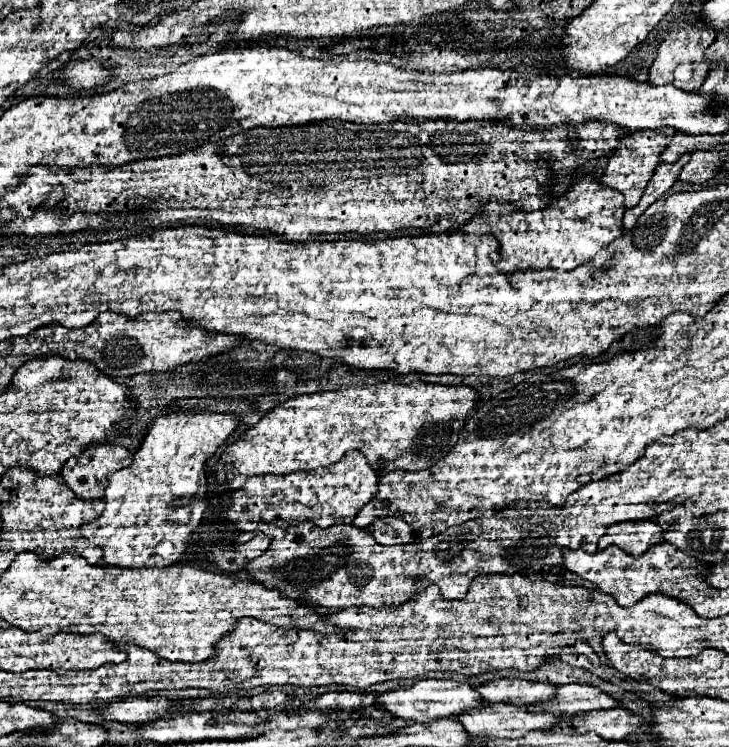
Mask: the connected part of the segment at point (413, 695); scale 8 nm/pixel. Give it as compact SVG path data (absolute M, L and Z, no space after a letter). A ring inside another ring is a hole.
M422 679L422 681L416 681L410 687L400 687L396 691L382 693L374 701L374 705L394 713L394 717L400 717L400 719L408 719L408 721L414 721L414 723L430 723L430 721L436 721L436 719L456 717L458 713L464 713L466 709L474 709L474 707L478 709L478 705L482 705L482 701L478 701L478 691L468 683Z

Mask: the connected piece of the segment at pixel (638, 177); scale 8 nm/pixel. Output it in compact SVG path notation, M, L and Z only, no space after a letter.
M632 131L630 137L626 137L626 141L622 141L622 147L618 149L618 153L614 153L604 169L604 175L600 177L602 185L608 185L616 191L620 191L626 199L624 199L624 207L632 209L640 197L642 197L642 189L646 189L654 169L658 167L658 157L662 153L662 149L668 145L670 137L662 135L660 131Z

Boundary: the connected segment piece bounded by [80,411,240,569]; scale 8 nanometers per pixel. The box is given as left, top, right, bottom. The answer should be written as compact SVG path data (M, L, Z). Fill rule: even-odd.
M170 413L164 417L158 417L142 441L142 447L134 453L134 463L130 467L124 467L116 473L110 473L104 503L106 509L102 517L98 517L92 523L84 523L80 527L82 537L92 541L104 551L104 561L108 565L116 567L168 567L174 563L180 563L186 557L186 549L192 543L192 535L202 525L202 515L208 507L206 499L206 475L204 475L204 463L208 457L216 453L216 449L232 435L232 431L238 427L236 415L216 415L216 413ZM182 497L190 499L190 505L186 507L172 507Z

